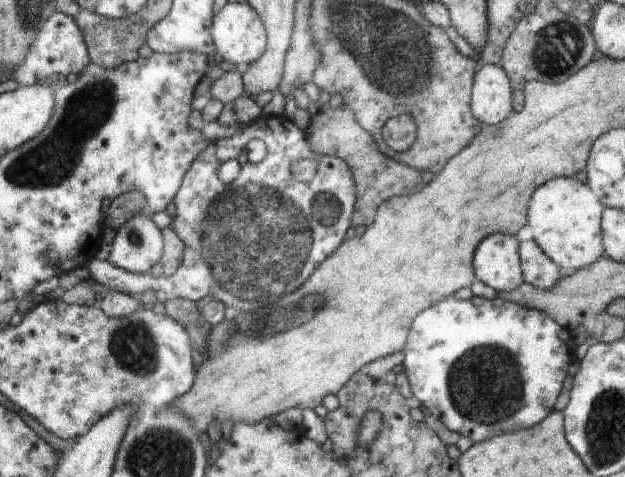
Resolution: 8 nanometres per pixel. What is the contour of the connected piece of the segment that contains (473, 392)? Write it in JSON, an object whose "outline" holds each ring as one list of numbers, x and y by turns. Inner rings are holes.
{"outline":[[450,296,448,299,443,299,432,307,426,308,423,312,420,312,419,316,416,316,414,323,411,325,410,335,407,337,407,347,403,351,402,365,406,375,408,375,412,394,421,405,426,407,430,415,443,426,446,426,448,430,456,432,461,437,467,437,473,443,480,443,491,440,500,432,532,428,534,424,543,423,551,415,552,406,556,404,556,398,562,390,562,382,566,378,566,372,568,372,568,368,574,360,574,352,570,348,571,339,575,340,571,330,566,330,566,327,560,326,554,318,547,316,544,312,539,312,538,309,527,308,497,297,493,300,487,300,475,296,470,299,456,299]]}

